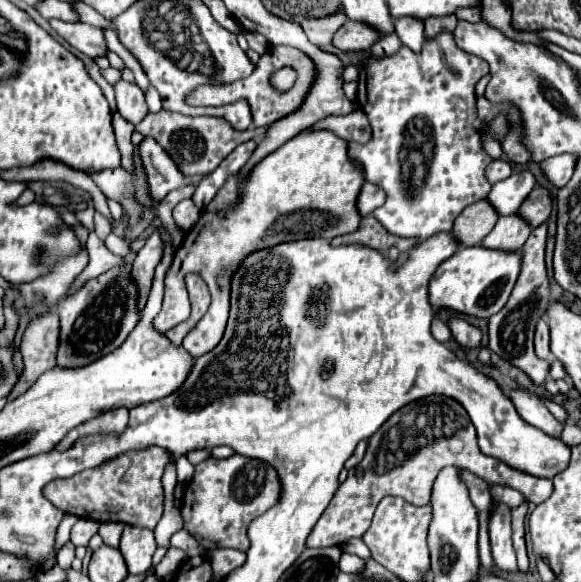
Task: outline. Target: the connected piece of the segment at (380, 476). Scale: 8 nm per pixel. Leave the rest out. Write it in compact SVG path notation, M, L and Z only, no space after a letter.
M432 395L404 405L404 409L398 409L372 435L364 459L348 471L348 479L338 487L330 505L308 535L307 547L344 545L352 537L362 537L368 531L376 505L386 495L404 497L412 505L426 505L430 501L436 473L446 465L468 469L490 485L506 485L518 489L528 501L536 505L552 495L550 479L540 479L516 471L502 461L484 455L476 441L476 429L470 423L464 407L450 397Z

